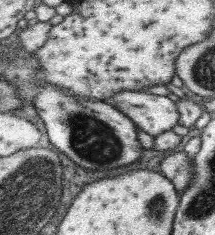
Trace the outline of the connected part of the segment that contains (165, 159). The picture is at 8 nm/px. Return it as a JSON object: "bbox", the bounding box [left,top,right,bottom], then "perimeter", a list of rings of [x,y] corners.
{"bbox":[159,150,194,196],"perimeter":[[[173,150],[159,155],[159,173],[162,174],[176,189],[178,196],[190,184],[194,165],[192,160],[184,155],[183,150]]]}

